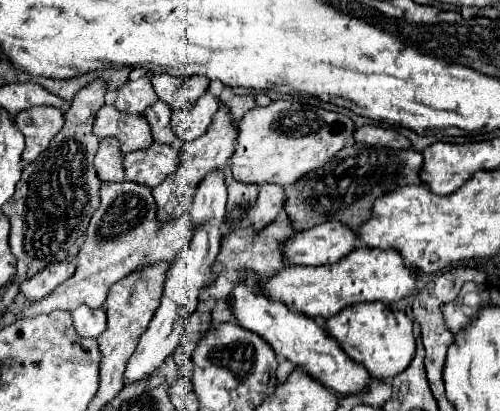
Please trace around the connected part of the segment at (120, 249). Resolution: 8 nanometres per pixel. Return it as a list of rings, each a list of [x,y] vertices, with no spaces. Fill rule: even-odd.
[[[133,181],[121,183],[103,183],[101,185],[101,205],[93,213],[87,233],[79,245],[75,255],[75,273],[67,281],[63,281],[53,293],[47,297],[33,301],[29,309],[17,313],[17,319],[31,319],[43,313],[59,311],[73,311],[79,305],[87,305],[97,309],[105,303],[107,291],[113,283],[121,281],[129,273],[135,273],[147,265],[155,265],[159,261],[175,261],[179,249],[191,241],[191,229],[195,223],[191,215],[185,213],[173,221],[159,221],[155,211],[155,201],[151,189]]]

